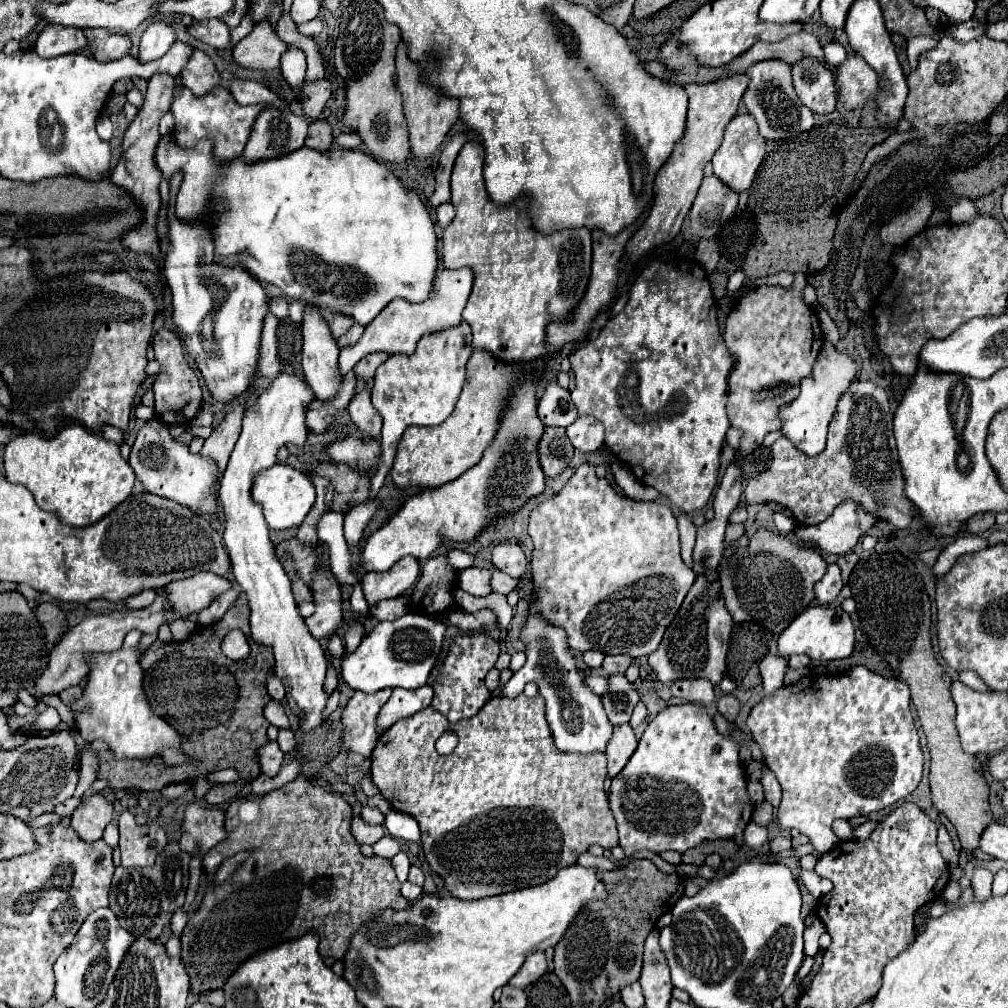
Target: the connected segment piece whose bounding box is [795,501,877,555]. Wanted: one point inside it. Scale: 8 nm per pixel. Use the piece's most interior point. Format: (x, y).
(839, 534)

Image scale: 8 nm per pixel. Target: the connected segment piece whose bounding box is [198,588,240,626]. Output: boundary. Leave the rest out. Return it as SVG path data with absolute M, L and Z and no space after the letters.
M231 590L220 595L213 603L198 615L198 621L203 626L213 625L219 621L225 612L234 605L234 601L238 600L240 593L238 591Z

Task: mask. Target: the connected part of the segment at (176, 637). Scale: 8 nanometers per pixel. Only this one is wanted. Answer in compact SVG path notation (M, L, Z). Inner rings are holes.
M179 617L169 621L169 629L173 633L173 641L185 641L185 637L189 637L189 633L193 633L195 623L189 621L187 617Z

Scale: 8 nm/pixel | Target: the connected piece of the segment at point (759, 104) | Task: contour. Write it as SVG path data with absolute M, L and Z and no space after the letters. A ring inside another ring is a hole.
M759 61L757 65L751 65L747 69L747 75L751 77L751 83L743 95L743 101L747 105L747 111L757 119L759 133L765 141L791 139L797 133L813 129L813 113L801 103L793 89L791 65L785 65L785 61Z

